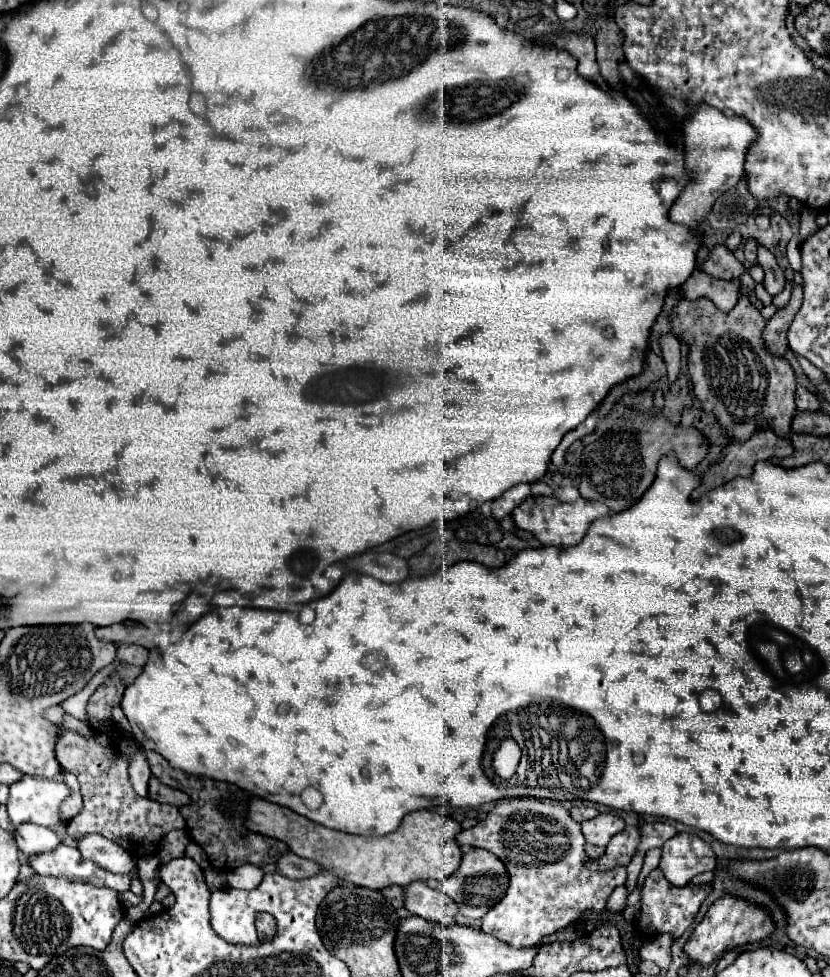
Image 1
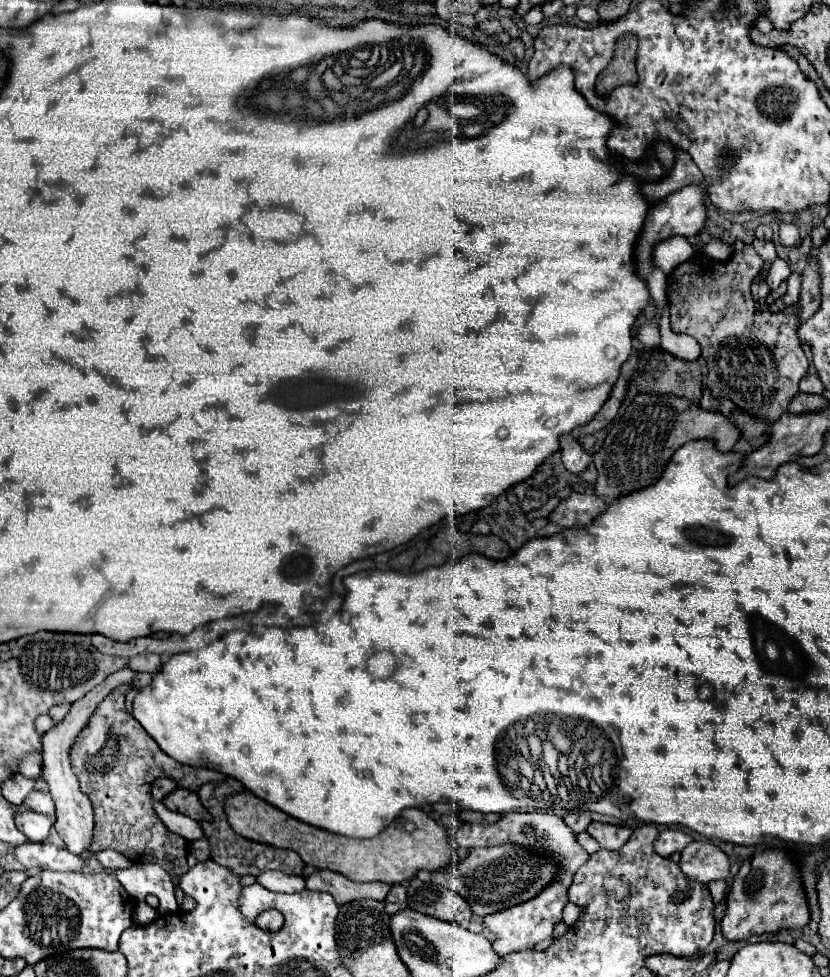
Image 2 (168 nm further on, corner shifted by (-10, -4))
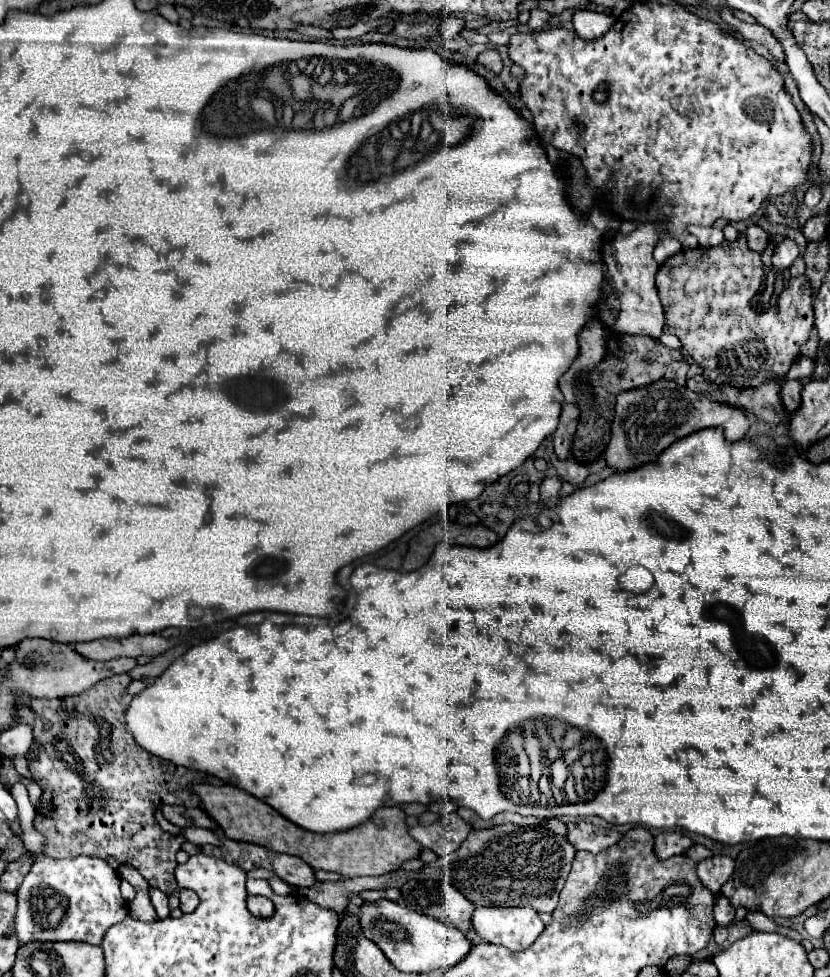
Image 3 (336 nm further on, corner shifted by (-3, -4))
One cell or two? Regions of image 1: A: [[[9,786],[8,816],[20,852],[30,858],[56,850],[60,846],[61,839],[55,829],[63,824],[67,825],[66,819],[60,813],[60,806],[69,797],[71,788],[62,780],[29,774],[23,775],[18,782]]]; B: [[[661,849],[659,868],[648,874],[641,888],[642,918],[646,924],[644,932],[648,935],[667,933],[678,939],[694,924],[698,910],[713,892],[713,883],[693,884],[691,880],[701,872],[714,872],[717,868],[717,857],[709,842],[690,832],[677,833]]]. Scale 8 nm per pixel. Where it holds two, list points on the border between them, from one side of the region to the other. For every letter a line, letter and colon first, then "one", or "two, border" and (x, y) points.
A: two, border (54, 829), (26, 822), (20, 824), (14, 830)
B: two, border (658, 868), (663, 876), (675, 885), (684, 885), (690, 882)

